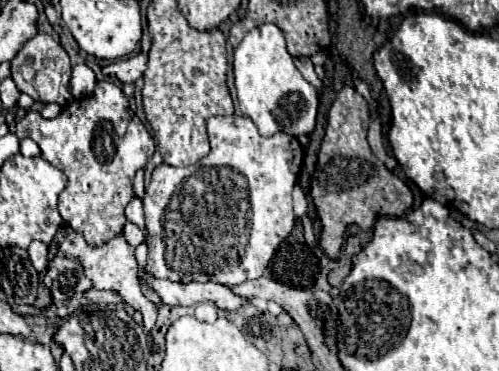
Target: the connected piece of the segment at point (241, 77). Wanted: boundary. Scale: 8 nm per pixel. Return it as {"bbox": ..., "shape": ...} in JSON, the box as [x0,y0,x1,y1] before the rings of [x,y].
{"bbox":[232,24,319,136],"shape":[[[263,24],[245,34],[233,54],[236,98],[232,96],[235,116],[249,116],[261,136],[285,132],[291,136],[311,134],[319,98],[315,88],[295,68],[291,54],[285,48],[285,38],[275,24]]]}

